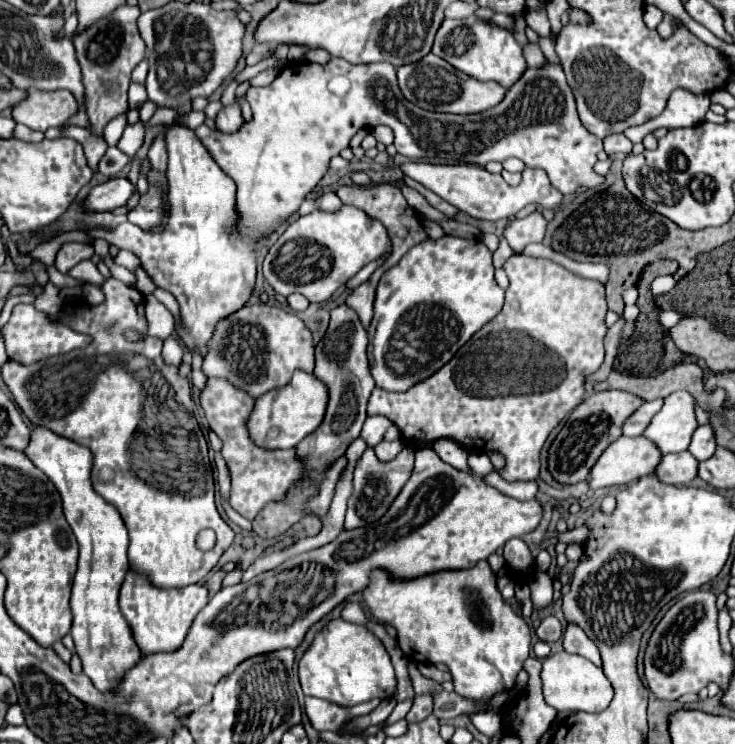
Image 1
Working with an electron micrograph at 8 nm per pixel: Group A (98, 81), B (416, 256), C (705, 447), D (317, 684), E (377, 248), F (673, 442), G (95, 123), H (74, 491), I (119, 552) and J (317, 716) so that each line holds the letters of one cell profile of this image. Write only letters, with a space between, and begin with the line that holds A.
A G
B
C
D
E
F
H I
J

